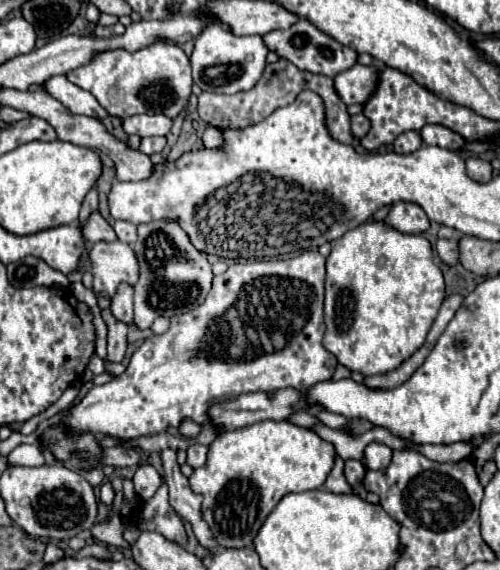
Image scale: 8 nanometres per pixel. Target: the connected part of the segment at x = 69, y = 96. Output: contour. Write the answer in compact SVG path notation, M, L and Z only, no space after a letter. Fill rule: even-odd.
M65 75L49 77L43 83L43 87L51 97L61 101L75 115L89 115L89 117L95 117L95 119L107 117L107 111L97 103L97 99L91 93L77 87L75 83L71 83Z

